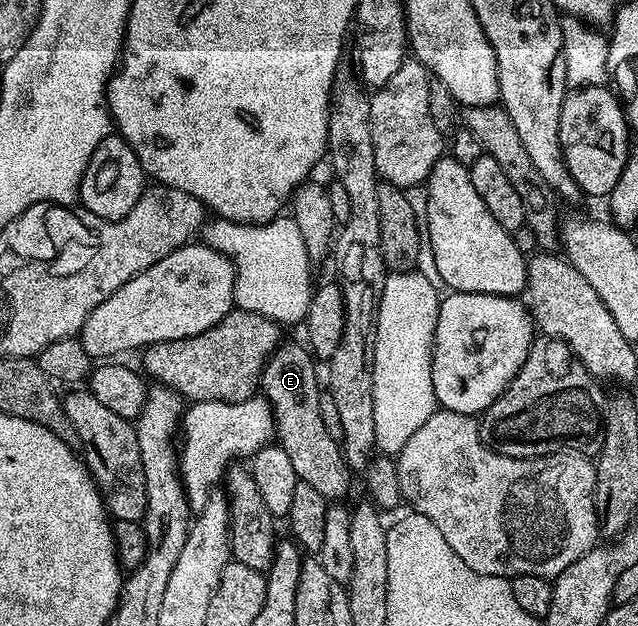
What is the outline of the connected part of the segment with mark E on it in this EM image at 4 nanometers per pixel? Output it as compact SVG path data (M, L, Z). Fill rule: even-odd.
M304 344L301 345L278 345L265 363L259 389L273 408L275 441L287 451L297 480L315 487L326 499L341 499L349 489L351 470L339 452L339 443L327 435L319 415L319 397L323 389L317 386L315 358Z

